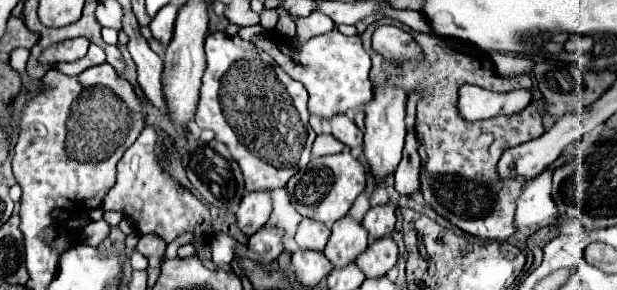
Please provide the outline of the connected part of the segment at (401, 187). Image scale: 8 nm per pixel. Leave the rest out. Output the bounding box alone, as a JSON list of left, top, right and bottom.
[394,132,420,196]

